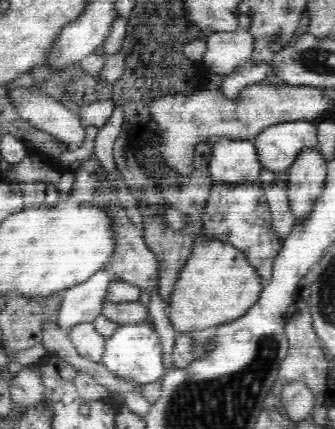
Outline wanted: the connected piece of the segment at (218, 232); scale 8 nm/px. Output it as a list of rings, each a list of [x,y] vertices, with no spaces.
[[[214,182],[202,215],[202,224],[205,236],[210,240],[233,245],[245,253],[264,283],[269,281],[273,260],[279,254],[283,242],[272,230],[269,203],[260,183]]]

